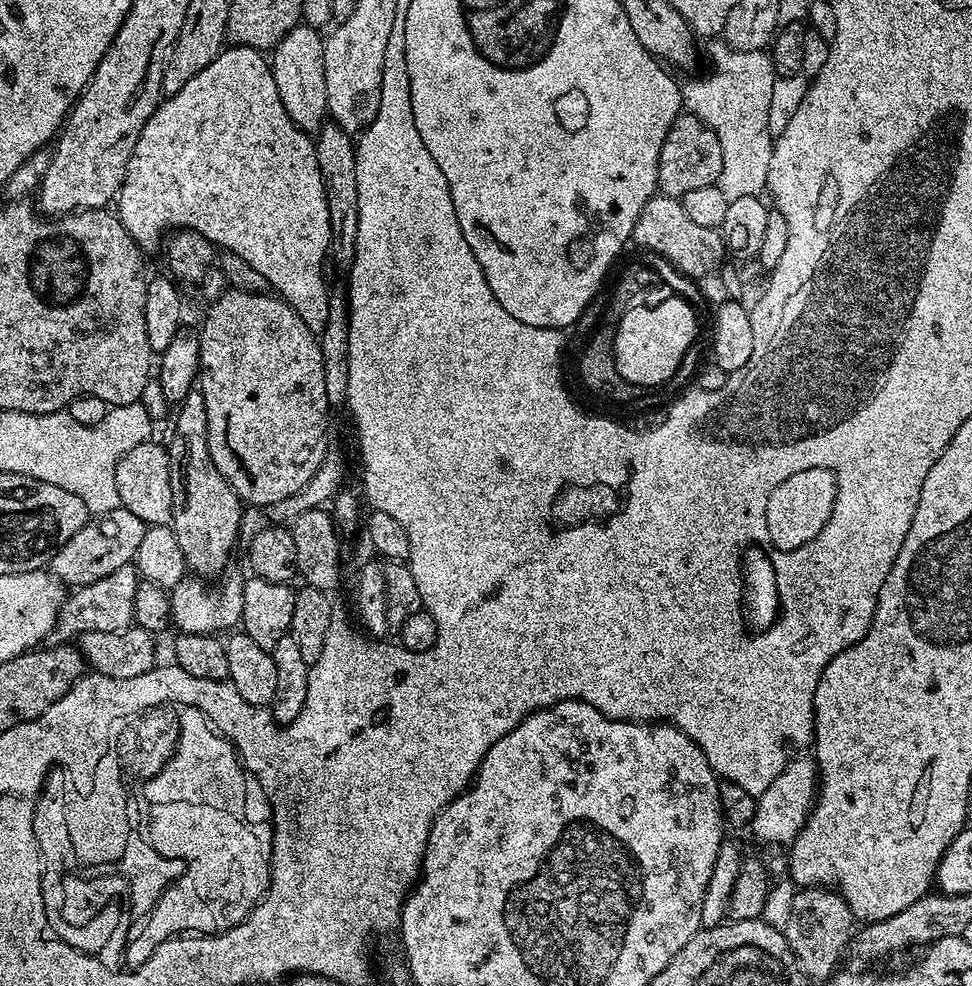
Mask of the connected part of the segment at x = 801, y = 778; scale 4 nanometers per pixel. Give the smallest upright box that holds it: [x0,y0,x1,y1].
[749,757,818,846]

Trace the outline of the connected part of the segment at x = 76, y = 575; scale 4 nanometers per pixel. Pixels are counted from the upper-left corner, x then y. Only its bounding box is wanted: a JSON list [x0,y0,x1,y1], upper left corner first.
[50,507,145,586]

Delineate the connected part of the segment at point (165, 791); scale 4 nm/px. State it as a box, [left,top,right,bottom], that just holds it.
[126,707,272,969]

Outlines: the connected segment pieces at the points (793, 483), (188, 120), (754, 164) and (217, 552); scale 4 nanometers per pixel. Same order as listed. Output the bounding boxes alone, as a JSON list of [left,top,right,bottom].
[[766,468,836,552],[118,46,332,333],[680,42,777,201],[170,390,244,578]]

